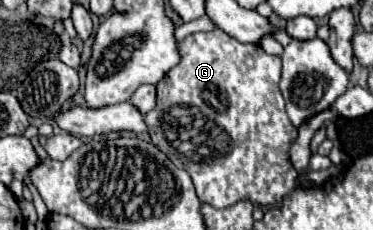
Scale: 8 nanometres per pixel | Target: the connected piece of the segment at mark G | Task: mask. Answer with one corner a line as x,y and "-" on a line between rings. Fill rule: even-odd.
219,29
185,37
179,41
179,55
179,65
157,83
157,107
145,115
151,141
175,167
183,167
191,175
199,199
217,209
243,199
257,205
281,203
297,187
297,171
289,159
289,147
297,137
297,129
287,117
285,101
277,87
281,57
267,55
259,45
239,43

